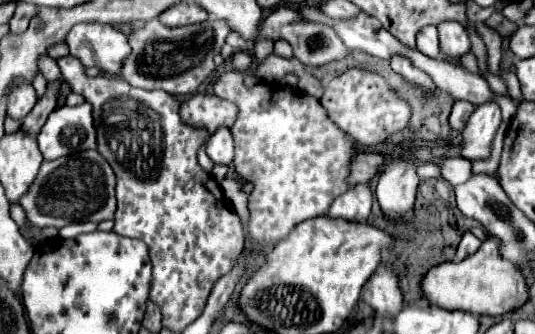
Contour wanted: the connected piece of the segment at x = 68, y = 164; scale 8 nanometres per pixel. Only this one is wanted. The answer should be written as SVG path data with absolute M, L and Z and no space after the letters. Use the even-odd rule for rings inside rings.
M78 151L56 161L44 161L36 179L32 181L32 187L28 189L28 195L20 199L20 205L26 211L26 219L36 227L62 229L70 223L100 223L114 217L114 185L114 171L98 151Z

